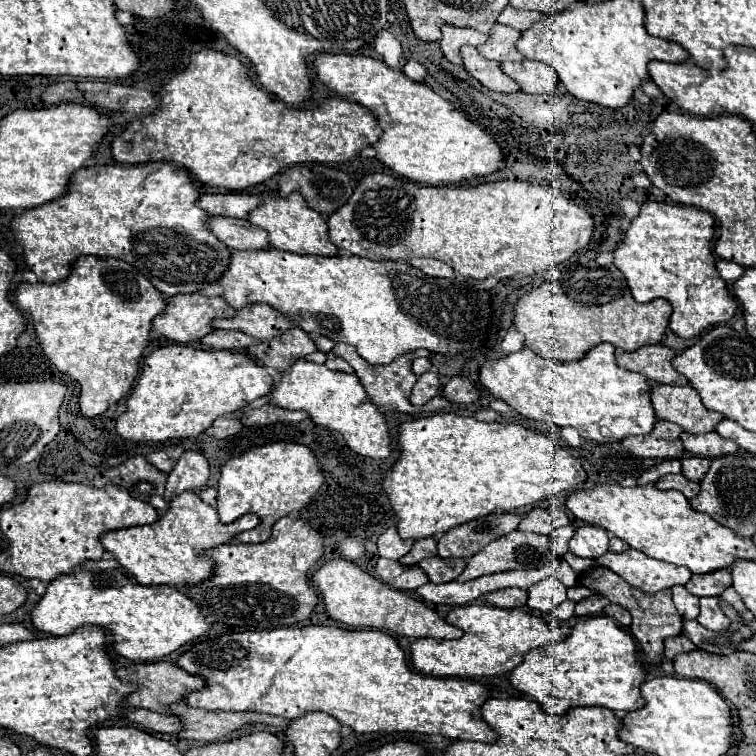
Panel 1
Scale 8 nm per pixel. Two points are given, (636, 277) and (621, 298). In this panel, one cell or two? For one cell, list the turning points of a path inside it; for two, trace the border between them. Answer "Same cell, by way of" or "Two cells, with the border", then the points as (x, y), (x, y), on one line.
Two cells, with the border (613, 254), (615, 267), (625, 276), (635, 301), (648, 303), (658, 298), (669, 301), (672, 313), (668, 327)

